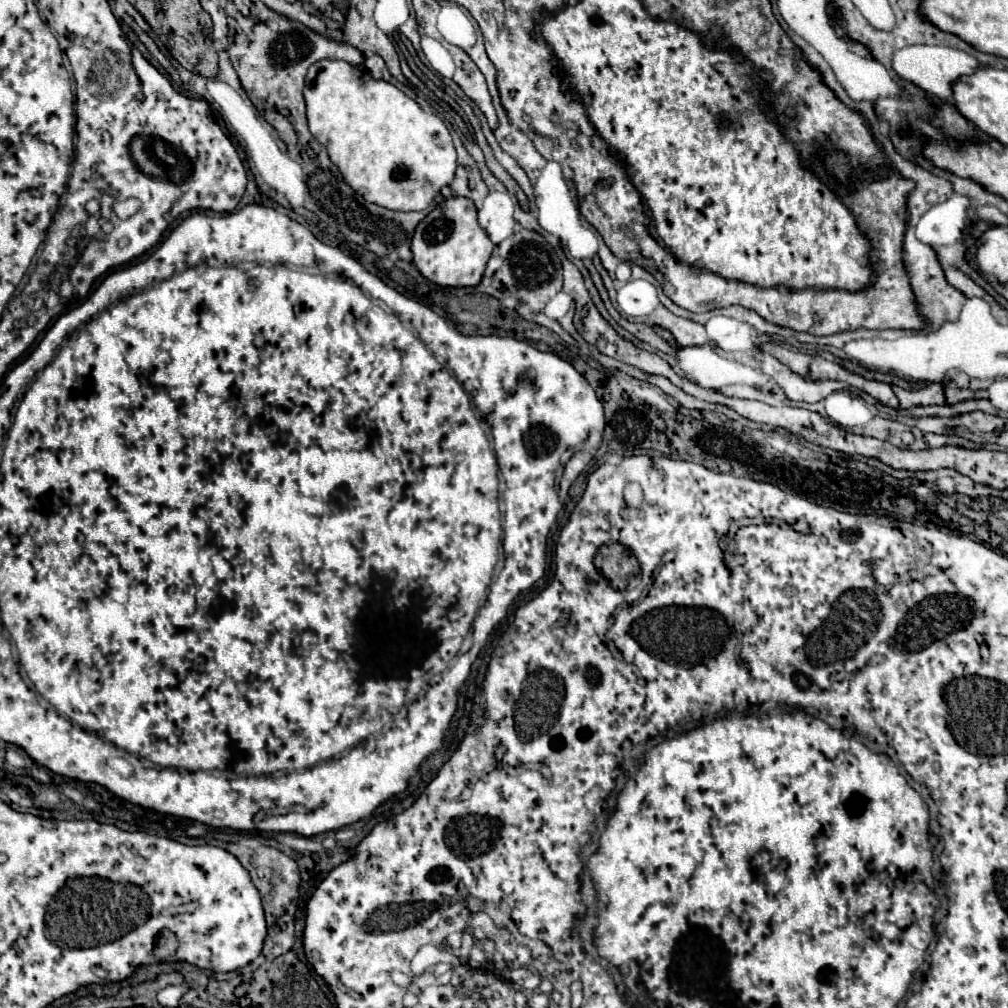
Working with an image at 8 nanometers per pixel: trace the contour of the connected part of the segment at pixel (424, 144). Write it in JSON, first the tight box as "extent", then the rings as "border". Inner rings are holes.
{"extent":[303,60,457,212],"border":[[[341,60],[315,62],[307,72],[303,94],[311,134],[327,148],[331,162],[341,170],[345,182],[367,202],[403,212],[425,210],[441,188],[453,182],[457,154],[447,126],[435,114],[423,112],[415,100],[407,98],[393,84],[371,78],[363,66],[351,66]]]}

